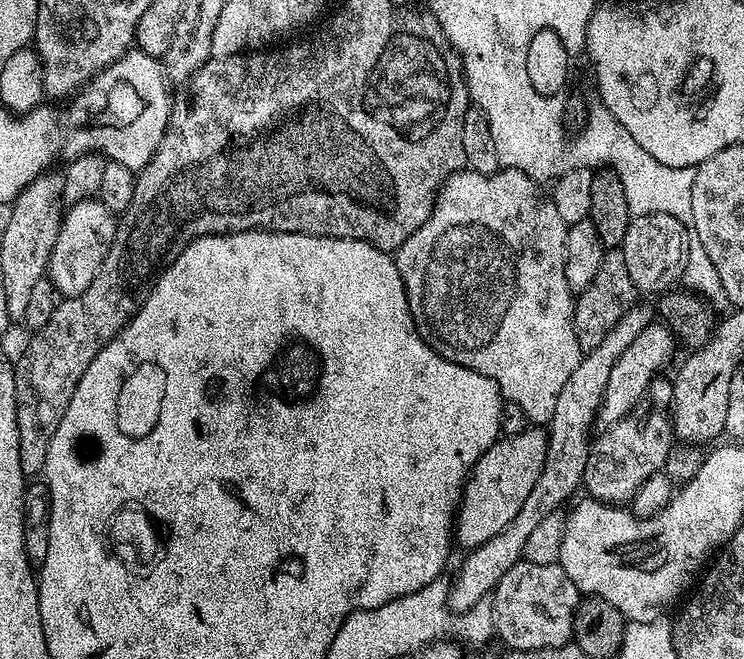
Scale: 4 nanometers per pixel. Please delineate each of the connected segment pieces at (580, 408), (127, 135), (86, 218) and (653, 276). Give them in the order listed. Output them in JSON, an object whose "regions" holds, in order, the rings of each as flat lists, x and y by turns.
{"regions":[[[633,306,629,312,622,314,622,318,618,318,618,326,614,326,614,330,610,330,610,334,606,334,606,338,602,338,602,342,598,346,594,346,594,350,583,353,578,370,574,370,574,374,570,374,570,378,566,381,566,386,562,386,562,394,558,394,558,402,554,406,552,419,546,425,548,445,542,474,538,474,538,482,534,482,534,490,530,490,530,494,526,494,526,502,522,502,522,510,518,510,518,514,514,514,514,518,510,518,508,525,498,534,494,534,494,538,490,538,490,542,482,542,482,546,471,549,465,555,468,557,461,562,460,573,457,574,456,581,454,579,451,581,448,589,448,607,453,613,467,614,473,611,475,603,479,599,495,592,496,584,502,578,502,574,506,574,506,570,510,570,510,566,514,566,524,559,526,542,530,539,530,533,542,523,542,518,557,515,561,511,560,507,575,494,576,487,579,489,583,485,590,437,593,435,592,423,594,425,597,423,600,403,606,394,606,382,610,382,610,370,614,370,614,362,618,362,618,358,622,358,622,350,626,350,626,346,630,346,630,342,634,342,634,338,638,338,638,334,642,334,642,330,646,330,646,326,653,323,654,320,653,309,651,312,648,308,640,307]],[[129,50,121,60,114,62,106,70,99,72,89,84,78,93,80,100,80,148,99,152,108,160,126,166,130,171,139,173,150,162,156,148,162,142,172,113,173,97,168,96,169,81,164,75,161,61,155,56,147,56,139,50]],[[98,198,83,200,65,211,64,221,58,230,58,242,54,242,52,247,46,273,47,279,52,281,52,287,61,297,82,294,82,290,94,282,94,274,98,274,116,237,117,223,117,213,110,211]],[[651,212,631,217,622,251,630,270,630,282,634,282,637,293,663,294,683,281,688,261,688,230,689,225,678,222,674,214]]]}

